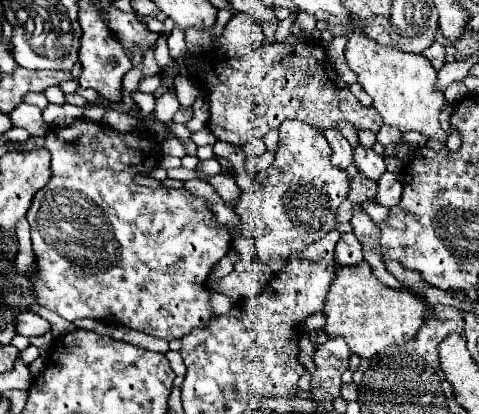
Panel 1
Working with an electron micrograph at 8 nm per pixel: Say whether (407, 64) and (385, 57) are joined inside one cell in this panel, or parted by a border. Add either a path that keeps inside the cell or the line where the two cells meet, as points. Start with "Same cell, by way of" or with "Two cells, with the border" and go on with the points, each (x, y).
Same cell, by way of (396, 60)

